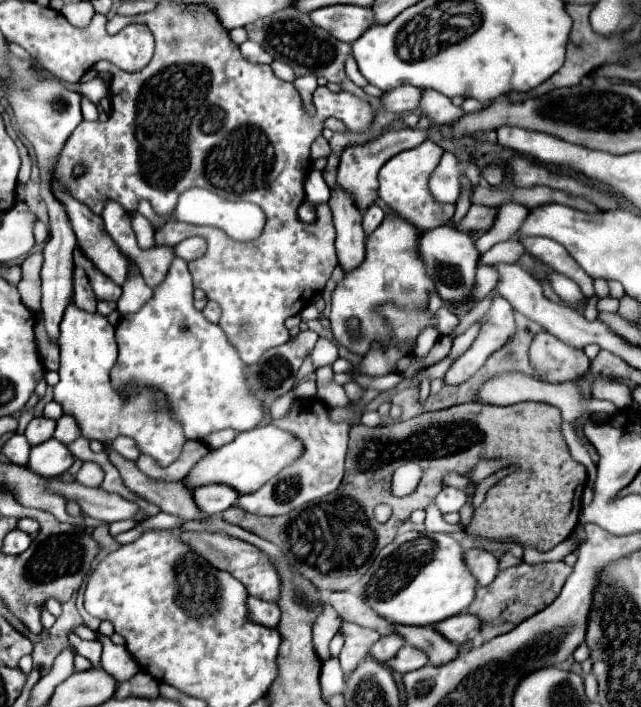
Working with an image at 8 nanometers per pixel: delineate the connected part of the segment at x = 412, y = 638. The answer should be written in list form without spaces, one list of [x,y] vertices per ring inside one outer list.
[[[399,626],[399,632],[413,648],[419,648],[427,654],[429,664],[443,666],[449,660],[457,658],[457,646],[449,644],[443,636],[439,636],[433,626]]]

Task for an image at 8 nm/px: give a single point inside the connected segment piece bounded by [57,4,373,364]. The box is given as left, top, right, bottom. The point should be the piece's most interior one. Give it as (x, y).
(249, 138)

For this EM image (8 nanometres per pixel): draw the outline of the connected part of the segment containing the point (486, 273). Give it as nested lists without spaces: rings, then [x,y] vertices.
[[[481,266],[477,268],[475,276],[475,286],[473,286],[473,296],[471,300],[483,300],[497,284],[497,272],[493,272],[493,266]]]

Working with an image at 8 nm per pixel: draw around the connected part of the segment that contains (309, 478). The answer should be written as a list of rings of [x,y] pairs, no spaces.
[[[317,398],[295,400],[291,410],[283,418],[273,420],[271,424],[297,436],[297,440],[301,440],[303,448],[307,448],[307,450],[293,464],[283,468],[273,480],[263,484],[257,492],[239,496],[237,504],[251,514],[279,516],[279,514],[289,514],[291,510],[295,510],[311,500],[317,500],[325,494],[335,492],[343,478],[343,464],[345,464],[351,426],[347,422],[333,422],[331,408]]]

